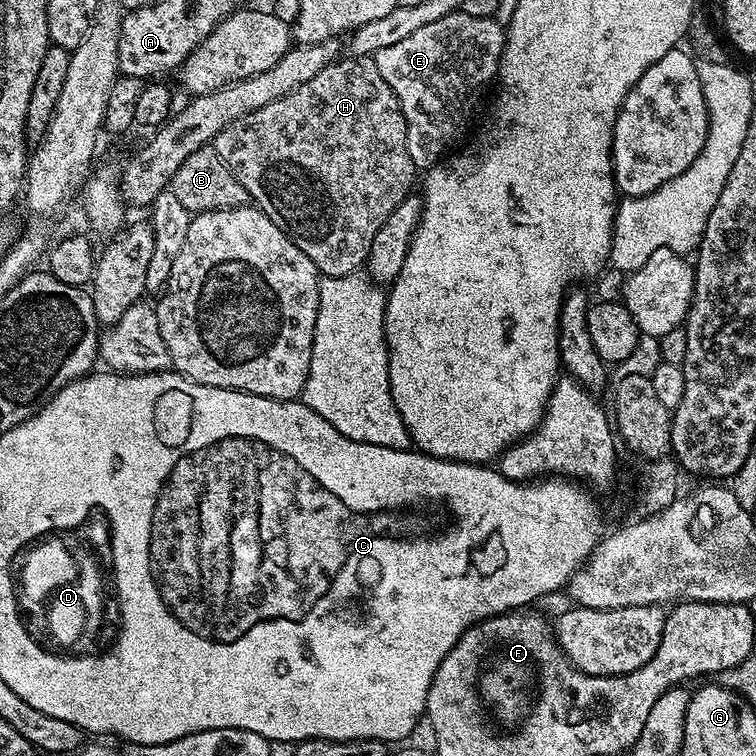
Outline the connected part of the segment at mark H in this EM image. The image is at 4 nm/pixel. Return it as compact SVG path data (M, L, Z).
M352 56L347 58L348 60L344 59L337 59L326 65L321 72L314 74L314 78L310 78L310 82L306 82L290 94L270 102L270 106L262 106L257 112L251 112L230 122L230 126L221 130L214 141L216 152L222 158L222 162L226 162L230 174L234 174L234 178L238 182L242 182L249 201L265 212L274 222L274 226L278 226L278 230L282 230L289 236L294 242L294 246L298 246L298 250L302 250L302 254L306 254L306 258L310 258L310 262L314 262L321 277L349 276L352 272L360 272L365 267L370 254L374 234L378 234L382 222L386 222L386 218L390 218L394 206L398 206L398 202L407 198L413 191L412 183L415 180L417 183L418 180L418 170L410 158L410 150L406 150L406 118L402 114L394 90L390 90L390 86L386 86L386 82L382 78L382 74L378 74L378 66L373 57Z

